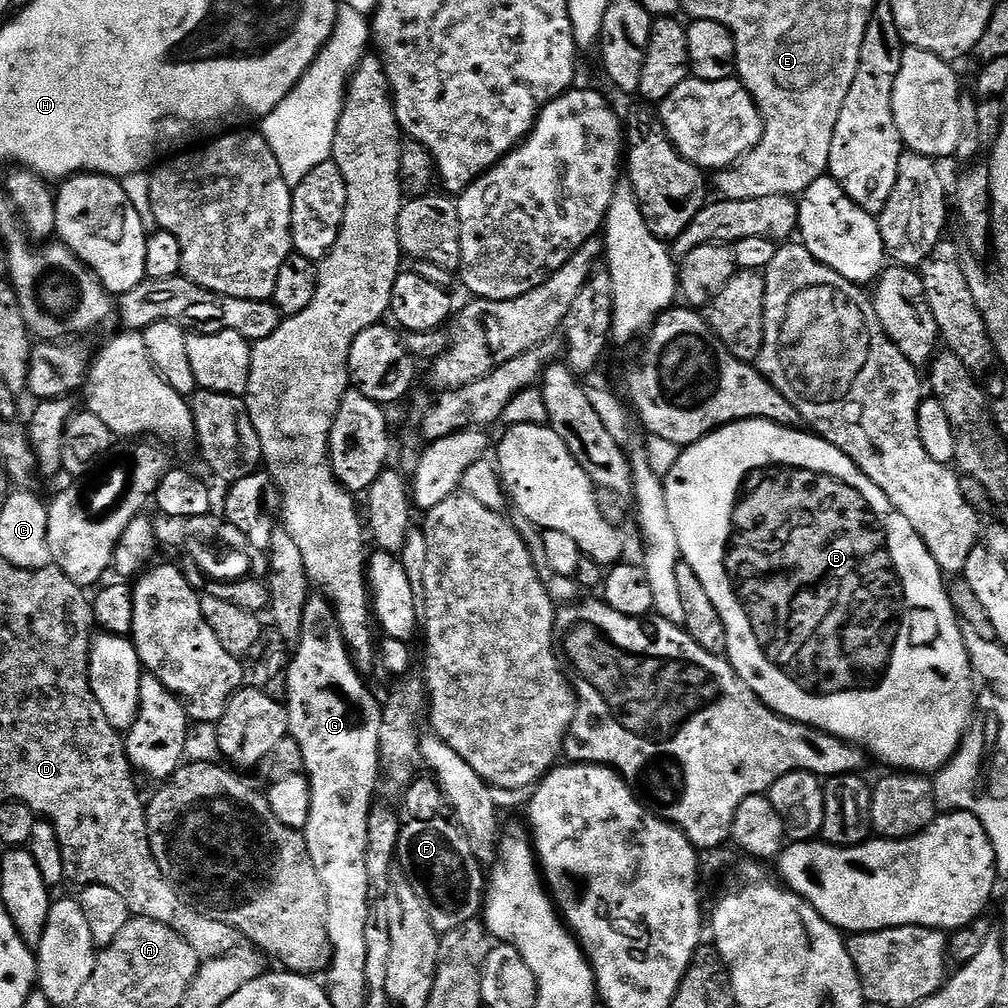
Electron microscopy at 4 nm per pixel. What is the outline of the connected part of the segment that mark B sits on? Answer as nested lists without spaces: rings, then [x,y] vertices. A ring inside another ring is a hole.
[[[740,420],[737,424],[728,424],[725,428],[717,428],[708,436],[702,437],[697,444],[687,445],[681,451],[678,462],[674,462],[674,466],[667,476],[663,477],[663,482],[664,493],[666,494],[666,510],[670,518],[670,526],[674,530],[674,538],[680,547],[683,563],[688,564],[690,570],[694,570],[694,574],[698,574],[698,582],[702,582],[706,594],[710,594],[710,602],[714,602],[714,610],[718,610],[718,614],[722,618],[722,626],[726,626],[726,646],[728,647],[726,659],[734,671],[742,678],[745,686],[766,707],[772,709],[779,716],[785,716],[793,724],[804,724],[807,728],[817,728],[819,732],[829,732],[838,740],[846,740],[849,744],[854,744],[867,753],[871,759],[873,756],[874,759],[889,764],[889,769],[892,770],[915,772],[917,774],[936,774],[941,771],[940,756],[948,756],[950,759],[954,759],[956,751],[960,748],[960,743],[968,735],[969,730],[965,724],[958,724],[958,714],[971,714],[975,717],[978,712],[978,691],[976,692],[975,686],[972,685],[974,673],[972,664],[968,660],[968,651],[964,645],[965,629],[962,627],[954,606],[950,602],[946,587],[946,576],[945,573],[941,572],[938,562],[934,562],[930,550],[926,550],[922,538],[918,538],[914,526],[910,526],[910,522],[906,522],[906,518],[902,518],[902,514],[890,502],[890,498],[886,498],[886,494],[882,494],[882,490],[878,490],[878,486],[874,486],[874,482],[870,482],[870,478],[866,478],[866,474],[862,474],[862,470],[858,470],[858,466],[854,466],[851,458],[846,454],[842,454],[842,450],[838,450],[838,446],[826,442],[821,436],[815,435],[811,431],[778,426],[769,420]]]

